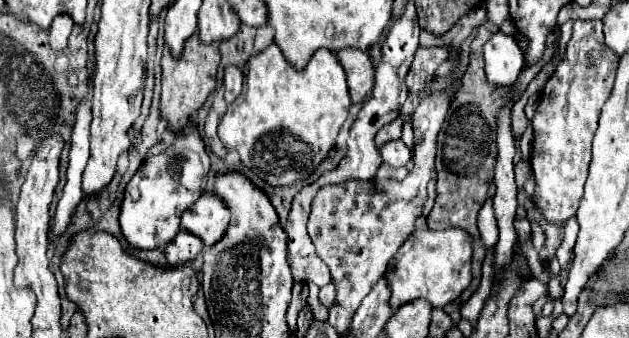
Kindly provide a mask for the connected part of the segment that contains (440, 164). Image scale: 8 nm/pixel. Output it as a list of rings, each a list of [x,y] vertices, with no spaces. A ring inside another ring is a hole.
[[[485,22],[479,26],[475,40],[471,42],[469,66],[463,74],[463,88],[457,92],[451,108],[447,112],[447,120],[439,132],[437,140],[437,198],[431,214],[427,216],[427,226],[431,230],[445,230],[449,226],[463,228],[473,238],[473,282],[459,298],[463,306],[473,292],[479,288],[481,282],[481,264],[487,254],[487,248],[481,244],[479,230],[477,230],[477,214],[487,200],[487,188],[493,182],[493,168],[495,168],[495,112],[507,102],[509,88],[493,86],[487,82],[483,72],[483,44],[497,32],[493,22]]]

